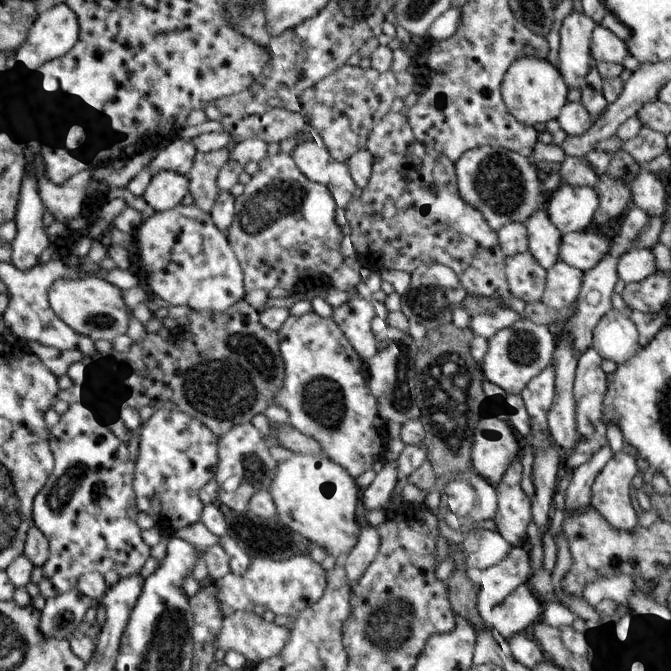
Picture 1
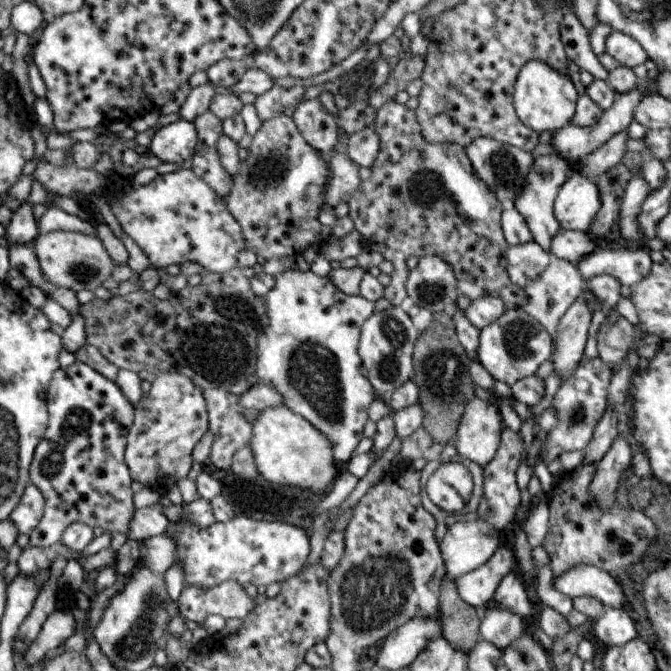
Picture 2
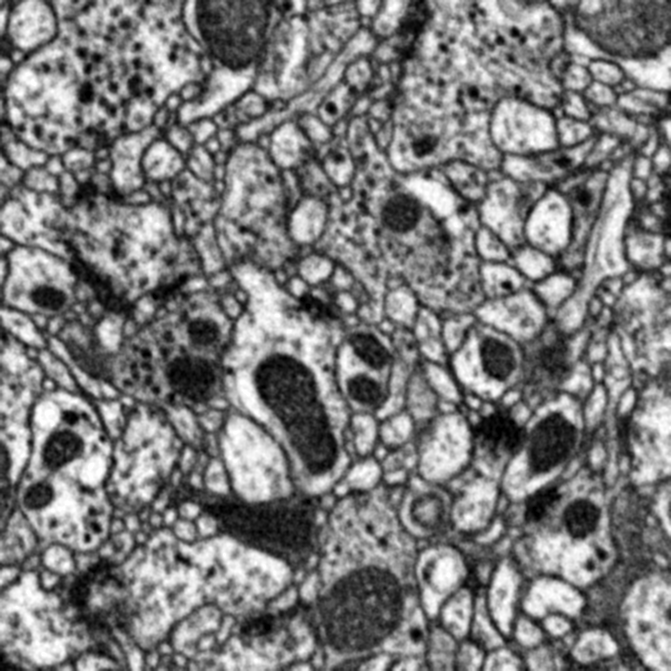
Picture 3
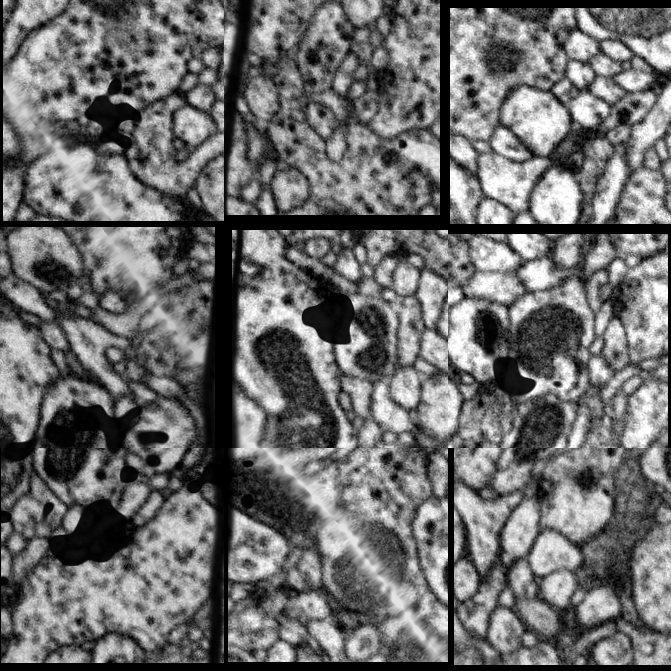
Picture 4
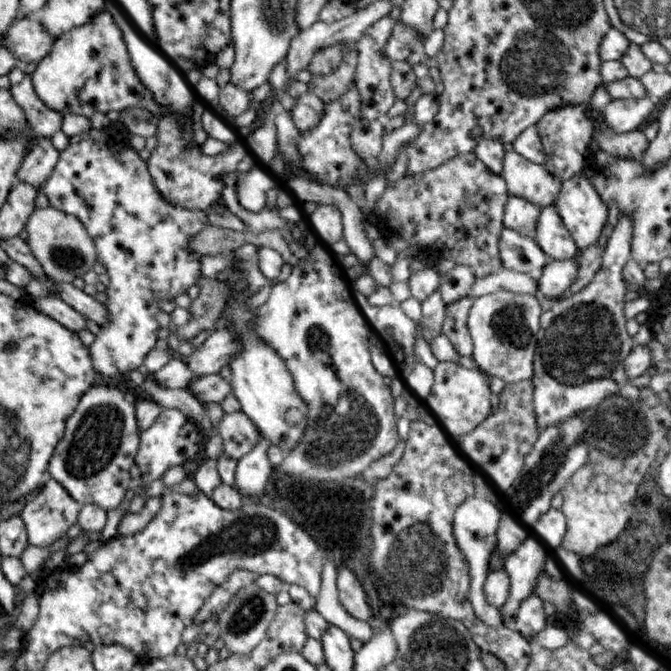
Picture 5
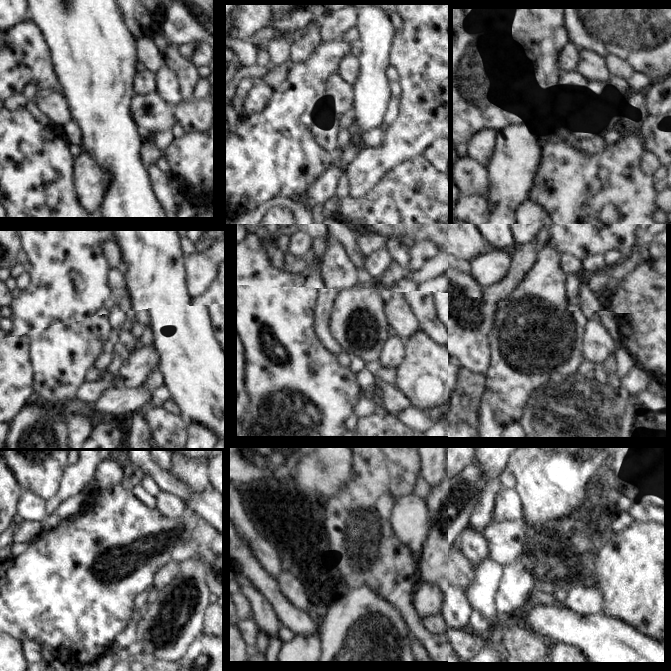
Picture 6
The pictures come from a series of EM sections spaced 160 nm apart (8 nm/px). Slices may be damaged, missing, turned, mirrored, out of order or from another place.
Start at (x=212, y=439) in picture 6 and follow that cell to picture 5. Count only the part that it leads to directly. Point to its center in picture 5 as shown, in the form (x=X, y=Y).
(x=254, y=472)

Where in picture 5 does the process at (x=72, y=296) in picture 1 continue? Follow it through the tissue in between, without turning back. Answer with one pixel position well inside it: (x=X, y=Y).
(x=59, y=243)

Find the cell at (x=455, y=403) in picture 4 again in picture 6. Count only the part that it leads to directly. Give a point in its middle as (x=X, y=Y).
(x=431, y=375)

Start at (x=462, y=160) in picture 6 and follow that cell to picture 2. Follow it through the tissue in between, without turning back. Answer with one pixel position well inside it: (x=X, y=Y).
(x=536, y=204)

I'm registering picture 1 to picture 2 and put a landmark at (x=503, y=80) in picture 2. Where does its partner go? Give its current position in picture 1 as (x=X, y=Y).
(x=485, y=86)

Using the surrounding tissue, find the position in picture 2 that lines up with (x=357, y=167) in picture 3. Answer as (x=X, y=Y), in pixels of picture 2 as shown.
(x=374, y=142)

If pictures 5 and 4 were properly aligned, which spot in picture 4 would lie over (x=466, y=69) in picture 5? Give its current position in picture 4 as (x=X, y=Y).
(x=413, y=45)

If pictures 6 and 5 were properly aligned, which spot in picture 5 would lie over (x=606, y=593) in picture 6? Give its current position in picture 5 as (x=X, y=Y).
(x=653, y=604)

